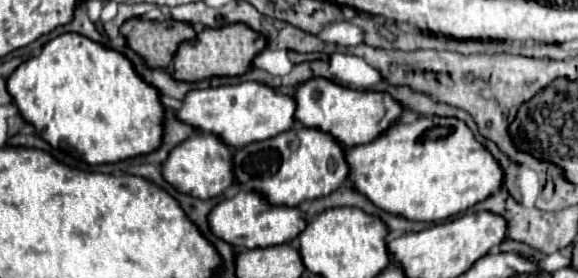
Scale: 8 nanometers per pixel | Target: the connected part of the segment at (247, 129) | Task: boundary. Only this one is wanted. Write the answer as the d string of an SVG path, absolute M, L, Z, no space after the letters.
M246 81L190 91L182 101L178 117L200 131L216 133L224 139L226 145L238 149L242 145L250 145L252 141L266 141L268 137L276 137L276 133L284 133L284 129L292 129L292 125L296 123L294 111L294 97L276 93L264 83Z

